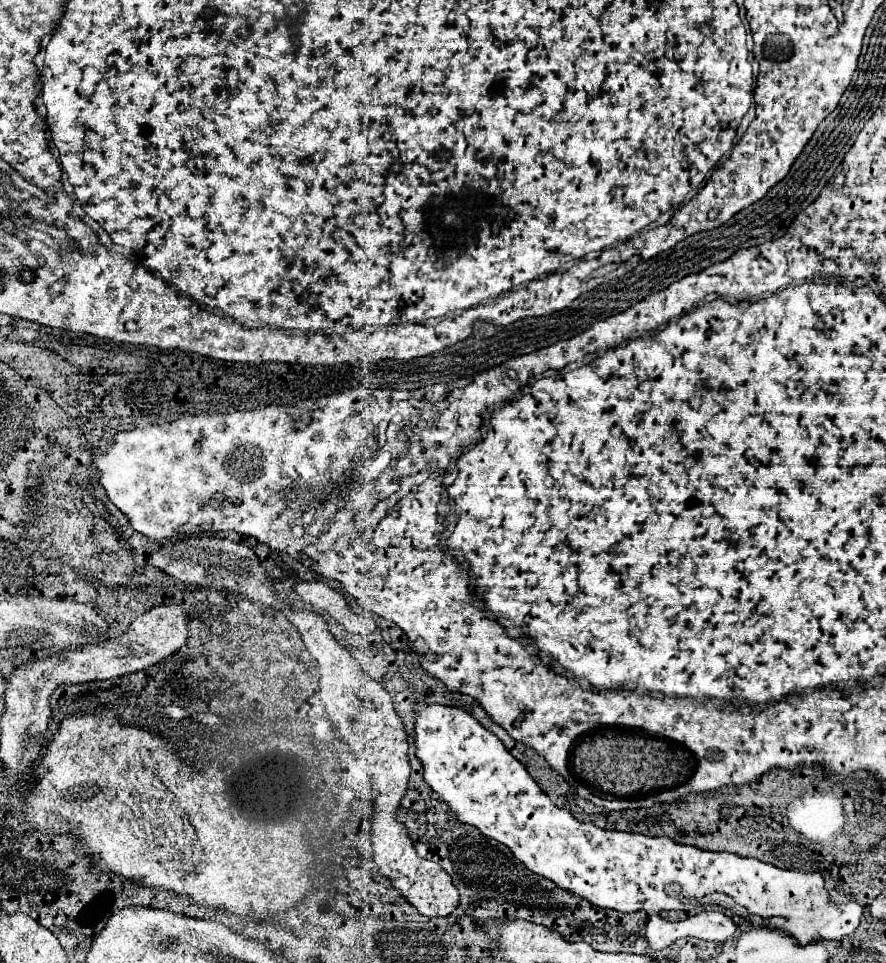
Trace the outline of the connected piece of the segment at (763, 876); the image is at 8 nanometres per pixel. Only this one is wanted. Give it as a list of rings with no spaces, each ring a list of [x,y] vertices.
[[[415,705],[413,709],[415,713],[415,745],[417,745],[417,757],[421,759],[423,763],[423,779],[425,783],[439,795],[439,799],[449,807],[449,811],[463,823],[467,825],[473,825],[477,827],[485,837],[489,839],[495,839],[499,843],[503,843],[505,847],[511,849],[511,853],[533,873],[537,875],[543,875],[545,879],[551,879],[557,887],[561,889],[567,889],[579,897],[585,897],[587,901],[591,901],[593,905],[597,907],[603,907],[603,909],[617,909],[617,911],[623,911],[623,913],[633,913],[633,911],[639,911],[639,909],[645,909],[649,915],[653,913],[659,913],[659,911],[665,911],[665,909],[683,909],[683,911],[691,911],[699,905],[717,905],[717,893],[723,893],[723,895],[729,895],[737,905],[745,907],[747,913],[751,915],[751,921],[763,921],[763,927],[779,927],[783,929],[785,933],[789,933],[791,937],[795,937],[801,945],[803,943],[811,943],[815,939],[841,939],[841,937],[847,937],[851,935],[857,927],[859,927],[859,921],[863,916],[863,908],[855,901],[847,902],[846,905],[835,905],[829,901],[827,897],[827,891],[823,887],[823,875],[819,871],[813,871],[813,873],[797,873],[797,871],[789,871],[775,867],[775,865],[769,863],[759,863],[757,859],[745,859],[745,857],[737,857],[733,853],[713,853],[713,851],[703,851],[699,847],[693,847],[693,845],[681,845],[681,843],[675,843],[671,839],[665,839],[665,837],[647,837],[647,835],[639,835],[639,833],[623,833],[623,831],[607,831],[607,829],[601,829],[597,825],[589,825],[589,823],[581,823],[581,821],[575,821],[575,817],[561,809],[561,807],[555,807],[551,803],[551,799],[547,795],[543,795],[543,791],[539,791],[539,785],[531,779],[531,775],[527,773],[525,765],[519,763],[507,749],[505,745],[499,741],[497,735],[493,735],[491,731],[487,731],[479,721],[475,721],[467,711],[459,709],[459,707],[447,707],[447,705]]]

